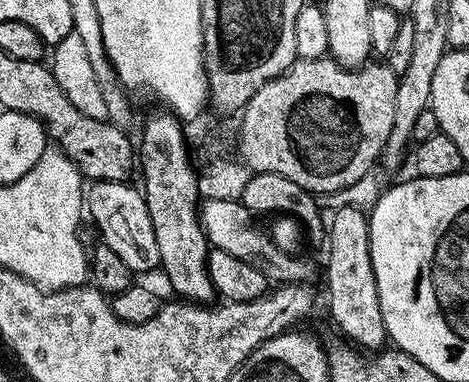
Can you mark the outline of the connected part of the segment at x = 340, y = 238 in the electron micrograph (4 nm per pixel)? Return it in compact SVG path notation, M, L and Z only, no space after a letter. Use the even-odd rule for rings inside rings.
M353 205L343 206L334 215L333 222L328 222L328 245L329 258L325 261L325 269L323 265L323 277L325 273L325 289L329 292L329 317L337 324L346 342L365 351L380 350L387 338L383 311L379 307L379 291L375 287L375 267L371 267L371 239L366 210L356 209Z

